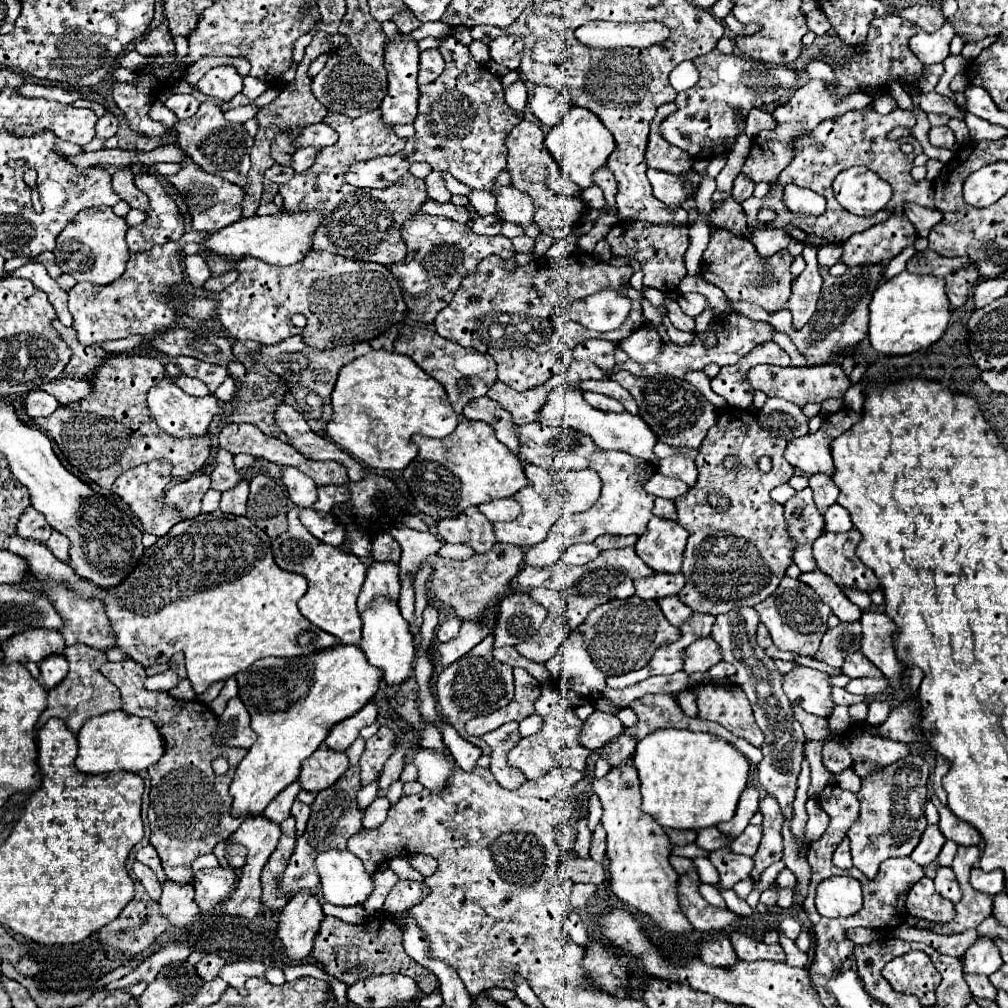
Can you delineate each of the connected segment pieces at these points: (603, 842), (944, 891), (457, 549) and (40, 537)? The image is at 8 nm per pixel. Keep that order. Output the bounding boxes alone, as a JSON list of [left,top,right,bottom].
[[589,826,607,864],[933,866,961,904],[437,544,475,560],[17,506,51,544]]

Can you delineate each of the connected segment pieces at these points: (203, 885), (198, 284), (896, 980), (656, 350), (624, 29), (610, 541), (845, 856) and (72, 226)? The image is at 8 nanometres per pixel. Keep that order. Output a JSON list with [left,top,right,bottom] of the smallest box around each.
[[193,868,235,910],[183,254,211,288],[883,950,941,1006],[619,326,663,362],[575,22,671,50],[595,534,639,550],[833,838,853,870],[53,208,129,284]]

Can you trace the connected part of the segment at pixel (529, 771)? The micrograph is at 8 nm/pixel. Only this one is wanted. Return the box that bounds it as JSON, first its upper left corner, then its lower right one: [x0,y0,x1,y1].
[507,686,591,780]

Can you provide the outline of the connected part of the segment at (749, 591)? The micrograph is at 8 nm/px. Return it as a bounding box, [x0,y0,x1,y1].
[675,408,797,614]

